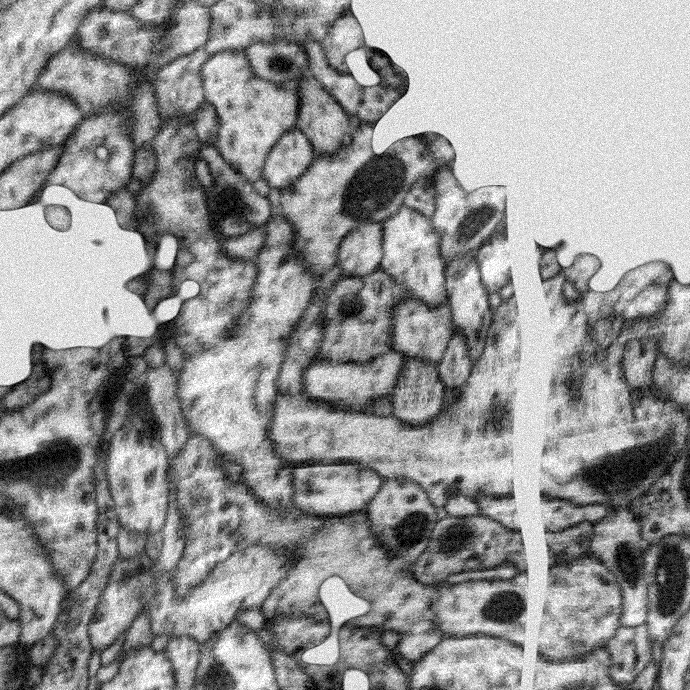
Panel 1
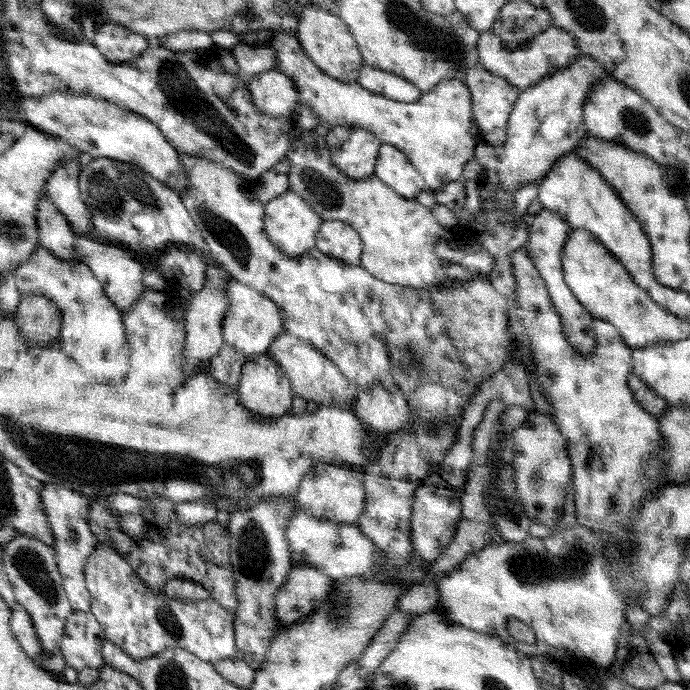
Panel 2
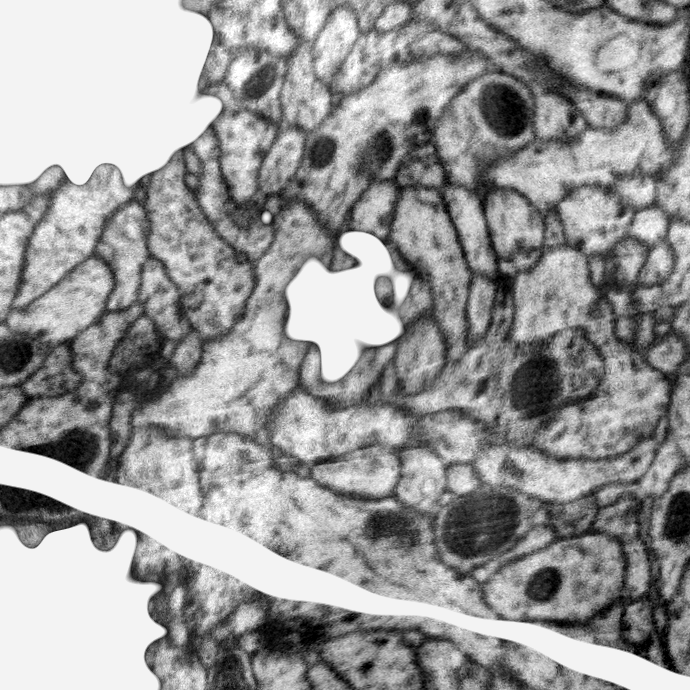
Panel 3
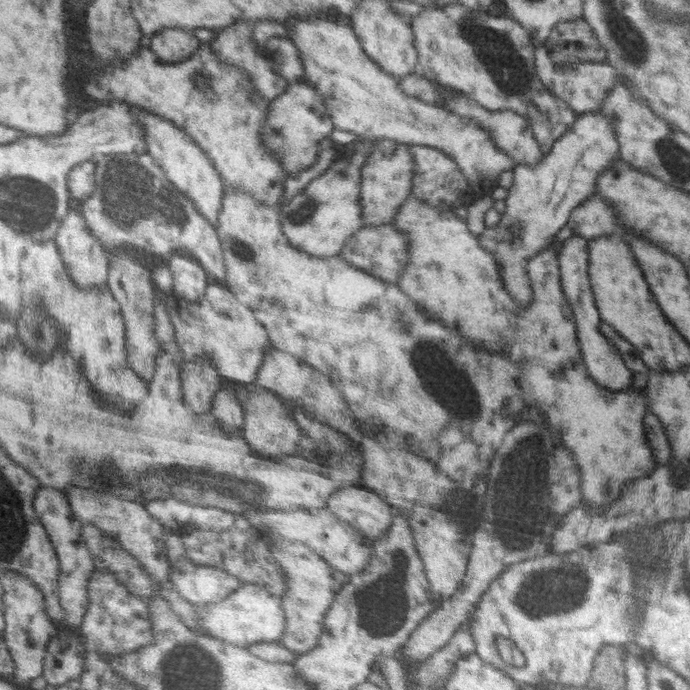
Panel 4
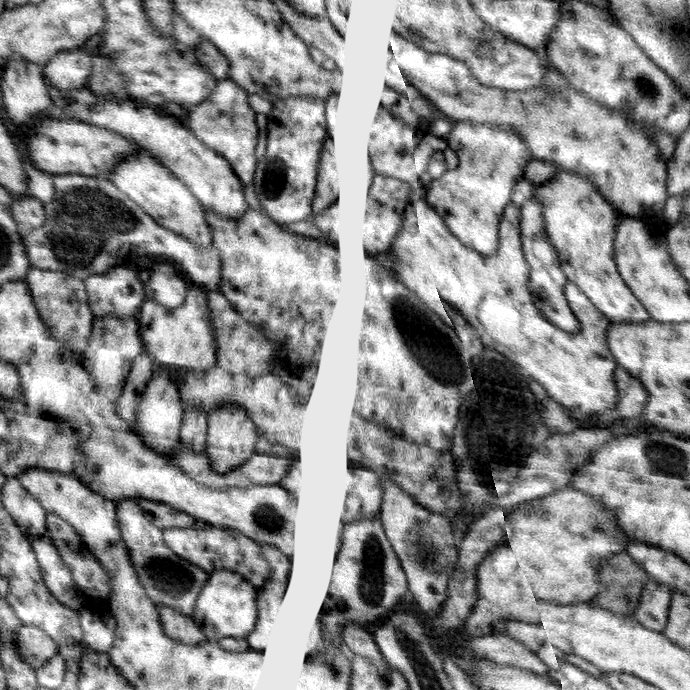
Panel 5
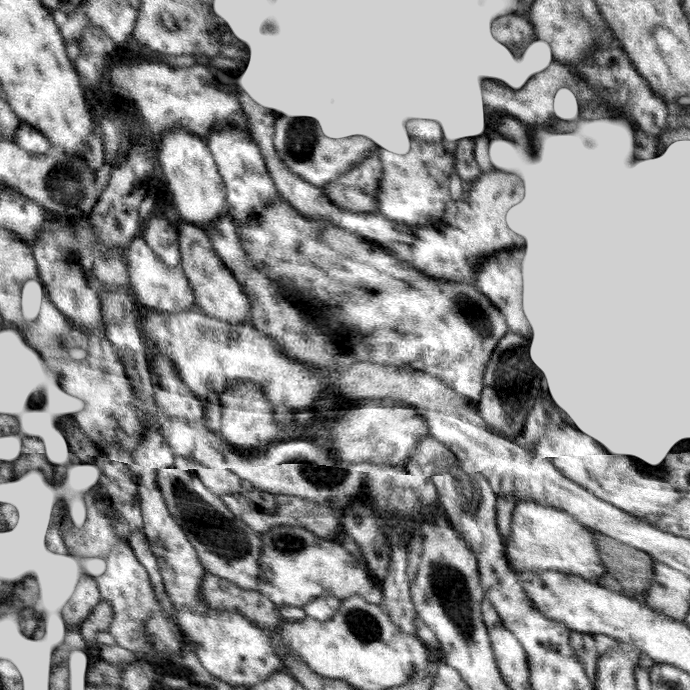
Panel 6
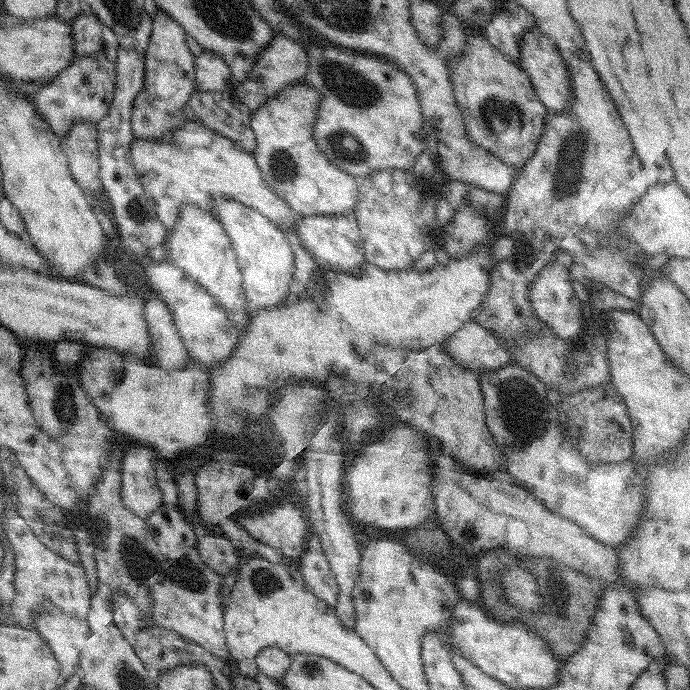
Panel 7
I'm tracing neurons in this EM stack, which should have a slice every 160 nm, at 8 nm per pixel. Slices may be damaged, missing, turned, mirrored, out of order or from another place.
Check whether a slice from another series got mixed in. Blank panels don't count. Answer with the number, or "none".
none

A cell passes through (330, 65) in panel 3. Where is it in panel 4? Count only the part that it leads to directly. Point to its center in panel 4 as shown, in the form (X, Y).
(387, 39)

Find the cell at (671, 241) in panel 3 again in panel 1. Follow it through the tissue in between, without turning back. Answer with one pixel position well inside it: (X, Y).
(600, 449)

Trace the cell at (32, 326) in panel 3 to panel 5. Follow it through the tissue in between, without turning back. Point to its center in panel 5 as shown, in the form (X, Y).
(580, 226)

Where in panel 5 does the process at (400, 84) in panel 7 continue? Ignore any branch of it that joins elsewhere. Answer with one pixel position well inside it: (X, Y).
(396, 150)

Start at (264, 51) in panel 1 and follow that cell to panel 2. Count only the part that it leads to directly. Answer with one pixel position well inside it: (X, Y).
(396, 88)

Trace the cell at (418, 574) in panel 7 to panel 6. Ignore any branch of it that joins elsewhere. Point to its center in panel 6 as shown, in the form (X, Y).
(445, 579)

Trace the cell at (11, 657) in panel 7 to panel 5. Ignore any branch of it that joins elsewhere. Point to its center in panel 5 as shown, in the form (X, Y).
(37, 647)

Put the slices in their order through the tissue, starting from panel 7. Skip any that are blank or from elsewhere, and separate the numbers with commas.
7, 6, 5, 4, 2, 1, 3

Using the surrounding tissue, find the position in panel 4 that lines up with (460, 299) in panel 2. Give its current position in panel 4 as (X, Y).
(494, 314)

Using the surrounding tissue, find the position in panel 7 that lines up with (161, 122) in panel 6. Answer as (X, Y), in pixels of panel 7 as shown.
(144, 182)

